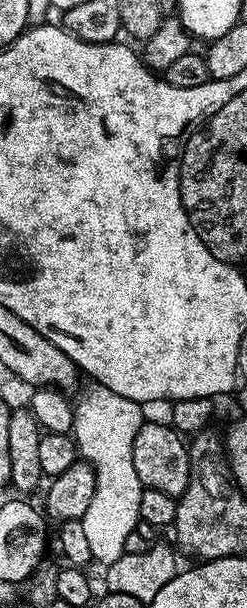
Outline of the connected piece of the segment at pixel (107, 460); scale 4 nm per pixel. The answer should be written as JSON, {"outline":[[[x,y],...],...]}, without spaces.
{"outline":[[[91,382],[89,386],[90,388],[79,397],[78,403],[76,399],[76,402],[73,404],[74,425],[72,434],[74,442],[78,444],[79,456],[81,456],[85,462],[91,463],[94,466],[94,472],[96,473],[96,493],[92,493],[92,501],[88,504],[88,509],[82,514],[81,520],[84,525],[84,534],[88,537],[88,546],[92,549],[93,562],[95,564],[102,563],[101,565],[109,565],[128,551],[126,542],[128,542],[130,537],[132,538],[135,534],[135,527],[139,523],[138,514],[140,513],[140,497],[142,496],[143,486],[140,477],[136,477],[136,469],[132,465],[132,441],[136,441],[136,433],[140,433],[140,429],[142,428],[144,422],[142,411],[144,411],[144,407],[143,404],[132,401],[128,397],[120,397],[120,393],[112,393],[112,389],[102,387],[99,383]]]}

